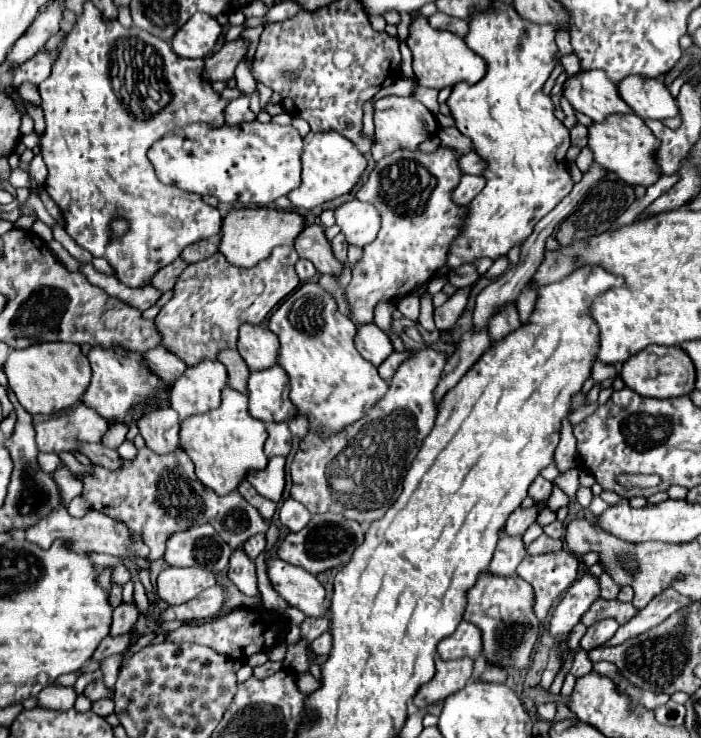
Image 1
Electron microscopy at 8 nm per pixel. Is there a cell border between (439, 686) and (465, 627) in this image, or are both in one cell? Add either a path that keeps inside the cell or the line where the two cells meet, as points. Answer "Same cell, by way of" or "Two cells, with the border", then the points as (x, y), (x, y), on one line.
Two cells, with the border (437, 656), (441, 657), (441, 660), (446, 661), (456, 660), (464, 657), (473, 659), (474, 661)

